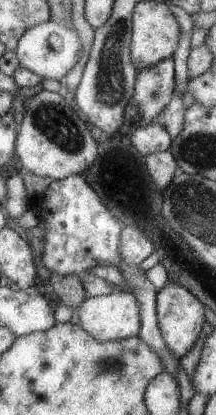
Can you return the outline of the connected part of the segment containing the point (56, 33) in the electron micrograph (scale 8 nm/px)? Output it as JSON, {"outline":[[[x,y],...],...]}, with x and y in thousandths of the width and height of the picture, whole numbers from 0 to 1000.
{"outline":[[[236,46],[120,72],[83,96],[74,128],[97,161],[194,183],[199,190],[278,193],[352,157],[375,113],[361,75],[343,63],[319,65],[301,55],[264,55]]]}

